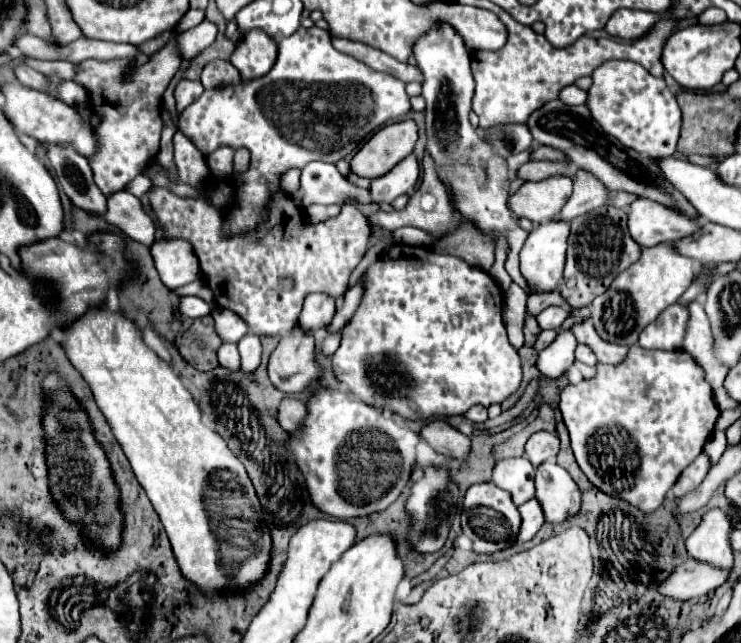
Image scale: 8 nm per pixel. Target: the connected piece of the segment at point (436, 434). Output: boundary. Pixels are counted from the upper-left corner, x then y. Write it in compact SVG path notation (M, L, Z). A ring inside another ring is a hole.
M441 418L427 420L421 428L421 438L427 440L437 454L447 458L463 458L463 454L469 452L469 438Z

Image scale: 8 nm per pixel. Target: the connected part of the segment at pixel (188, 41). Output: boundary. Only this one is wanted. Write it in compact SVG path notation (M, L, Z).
M203 20L201 24L197 24L195 28L181 32L179 34L179 46L183 52L183 58L195 58L197 54L201 54L207 46L211 46L217 38L217 24Z

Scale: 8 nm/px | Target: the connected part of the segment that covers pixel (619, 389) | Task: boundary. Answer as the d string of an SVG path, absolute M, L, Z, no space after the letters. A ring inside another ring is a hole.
M639 344L629 346L629 352L627 352L627 356L625 356L623 362L619 362L619 364L597 364L597 374L593 378L581 380L577 384L567 384L561 390L559 410L563 414L563 422L565 422L567 430L569 430L571 448L575 452L577 464L587 474L587 478L593 482L593 486L597 486L605 494L617 494L617 496L621 496L623 500L631 502L633 506L641 508L643 512L653 512L655 508L659 508L663 504L667 492L671 490L671 486L675 484L675 480L681 476L681 472L703 452L703 444L711 436L711 432L715 428L715 420L719 418L719 408L713 402L713 390L711 390L709 382L705 380L705 370L697 364L697 360L689 352L685 352L685 350L675 350L675 352L667 352L667 350L645 350L645 348L639 348Z

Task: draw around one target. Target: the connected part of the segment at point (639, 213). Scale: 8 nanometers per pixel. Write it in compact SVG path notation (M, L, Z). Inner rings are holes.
M637 198L629 204L627 218L631 238L641 246L675 242L693 234L699 228L697 220L691 220L677 210L665 208L653 200L643 198Z

